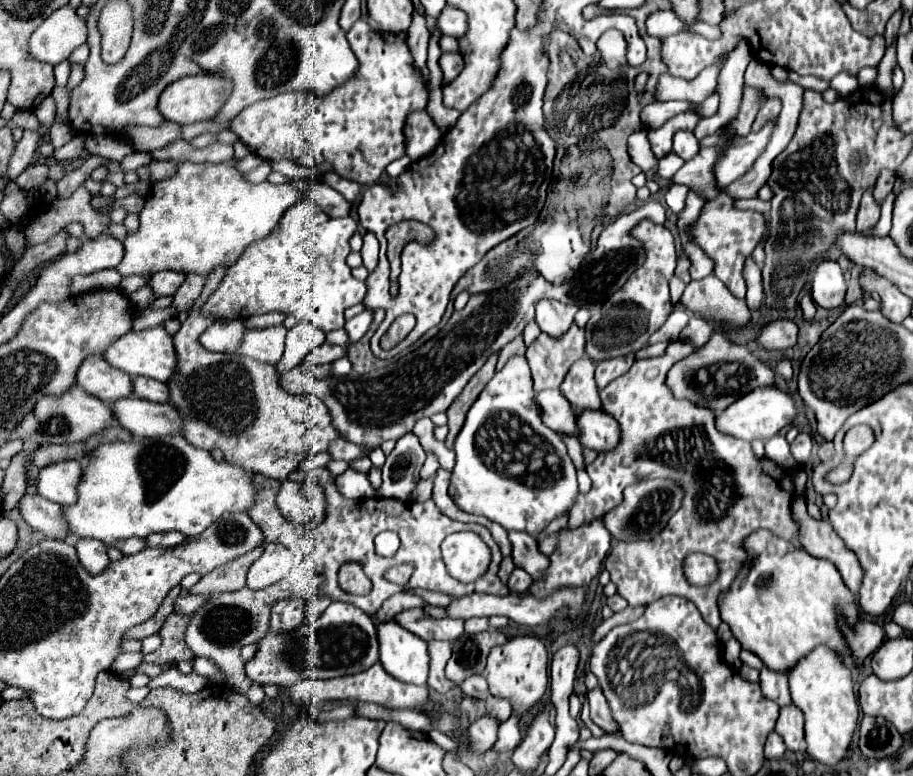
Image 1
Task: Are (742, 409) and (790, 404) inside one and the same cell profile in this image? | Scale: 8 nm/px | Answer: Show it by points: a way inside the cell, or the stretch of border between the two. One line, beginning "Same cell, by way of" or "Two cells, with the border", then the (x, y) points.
Same cell, by way of (766, 412)

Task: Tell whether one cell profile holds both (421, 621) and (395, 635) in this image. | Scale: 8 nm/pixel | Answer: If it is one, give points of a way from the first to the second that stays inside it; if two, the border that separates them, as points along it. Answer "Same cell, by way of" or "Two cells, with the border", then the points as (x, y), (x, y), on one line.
Two cells, with the border (393, 619), (405, 630), (412, 632), (415, 636), (419, 636), (419, 638), (428, 643)

